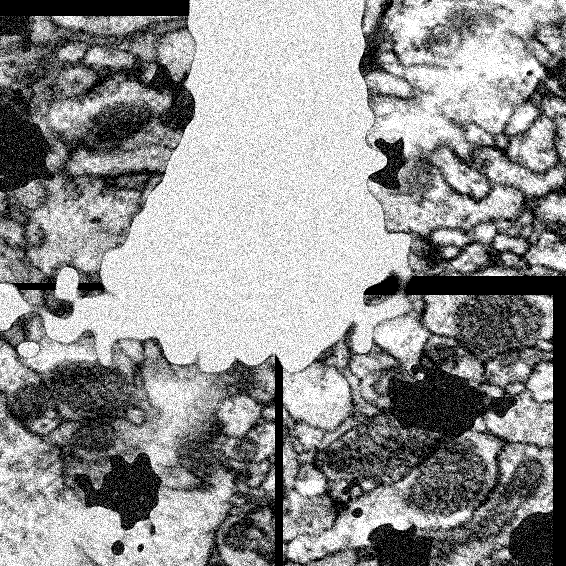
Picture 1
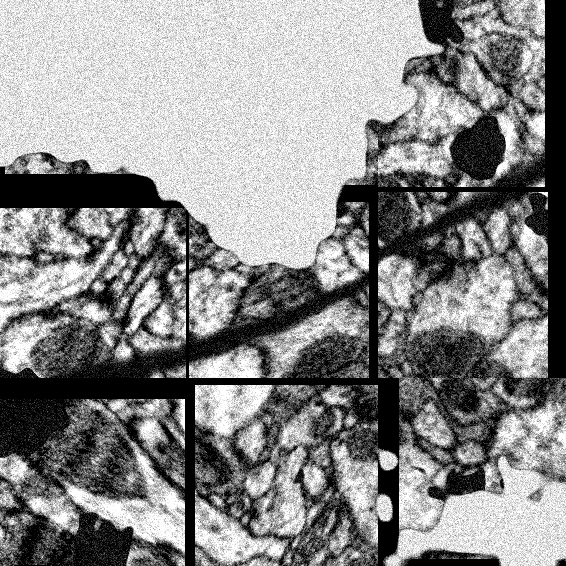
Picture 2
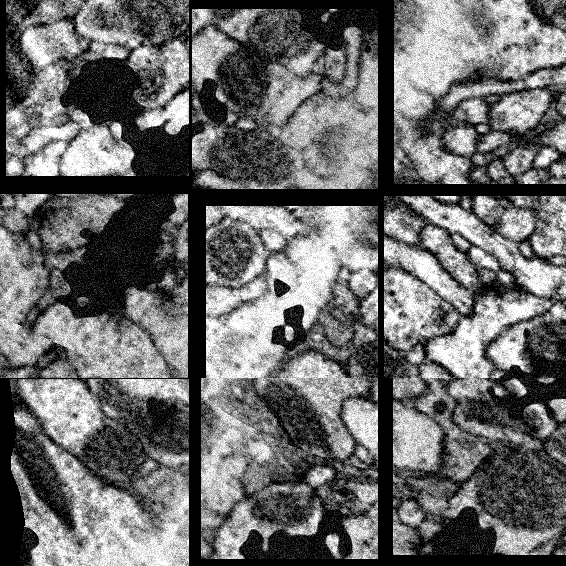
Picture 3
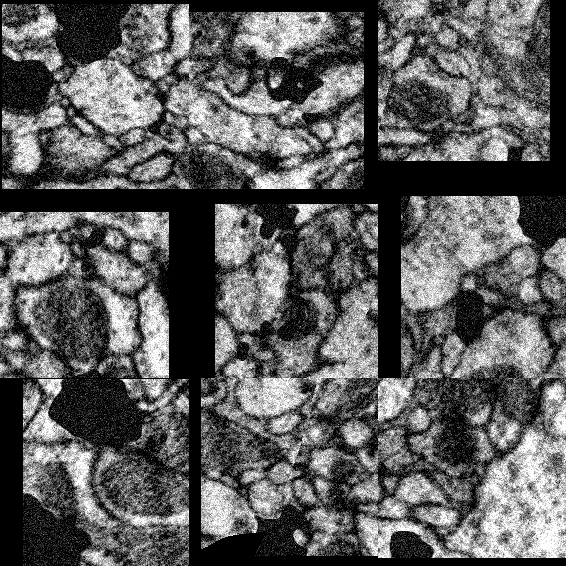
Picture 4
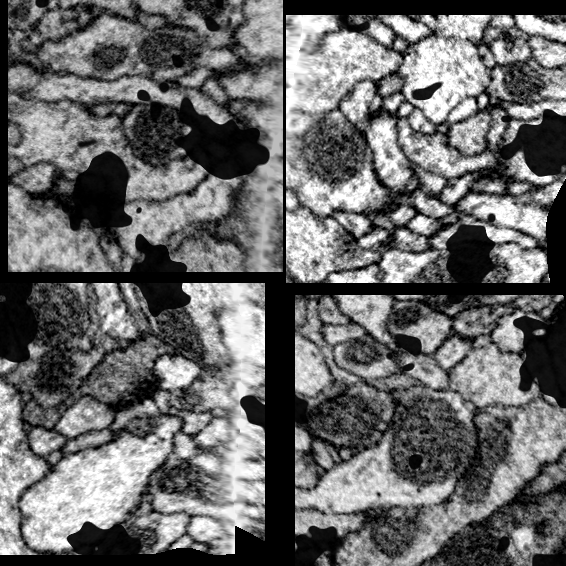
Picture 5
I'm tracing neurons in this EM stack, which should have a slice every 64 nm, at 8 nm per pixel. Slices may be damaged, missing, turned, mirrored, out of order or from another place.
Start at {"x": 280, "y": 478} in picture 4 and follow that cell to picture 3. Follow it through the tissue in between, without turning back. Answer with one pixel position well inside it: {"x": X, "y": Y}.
{"x": 411, "y": 513}

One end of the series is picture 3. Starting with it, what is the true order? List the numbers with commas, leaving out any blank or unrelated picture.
3, 2, 5, 1, 4

